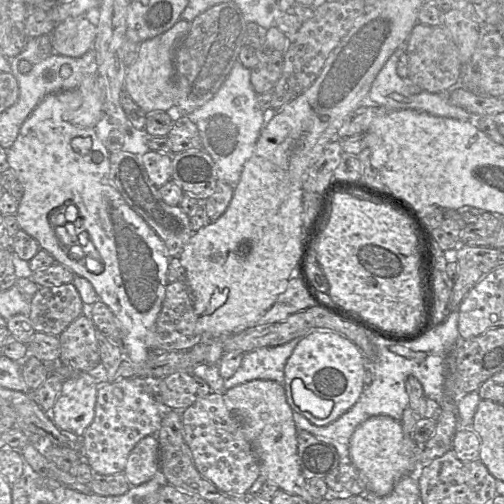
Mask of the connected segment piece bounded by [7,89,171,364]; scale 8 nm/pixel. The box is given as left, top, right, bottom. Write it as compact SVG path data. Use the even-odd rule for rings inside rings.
M76 89L48 94L22 124L15 142L7 150L7 163L23 187L16 216L20 229L33 237L40 249L46 250L55 262L63 264L75 275L86 278L91 283L99 300L110 308L118 321L124 357L133 364L143 364L152 354L162 354L154 353L155 322L166 294L171 256L160 237L128 206L115 188L110 177L109 153L99 140L95 127L79 128L64 120L63 115L75 114L81 104L82 99ZM83 232L86 233L88 242L81 247L83 258L77 260L70 257L69 250L77 244L78 237ZM88 258L99 260L102 272L95 274L88 271Z

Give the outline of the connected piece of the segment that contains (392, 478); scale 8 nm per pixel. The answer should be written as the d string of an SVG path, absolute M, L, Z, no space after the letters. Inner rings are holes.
M385 415L372 416L355 429L350 438L349 454L353 465L365 475L368 491L379 496L391 493L402 477L418 468L418 445L405 434L400 422Z

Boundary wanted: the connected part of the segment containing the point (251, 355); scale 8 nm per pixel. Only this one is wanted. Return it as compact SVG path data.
M295 338L280 346L263 347L245 353L236 373L224 381L225 390L257 379L284 384L286 362L299 340Z

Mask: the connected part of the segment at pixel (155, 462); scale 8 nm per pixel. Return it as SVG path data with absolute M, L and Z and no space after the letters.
M154 435L140 440L131 451L124 470L132 487L150 481L159 471L159 442Z

